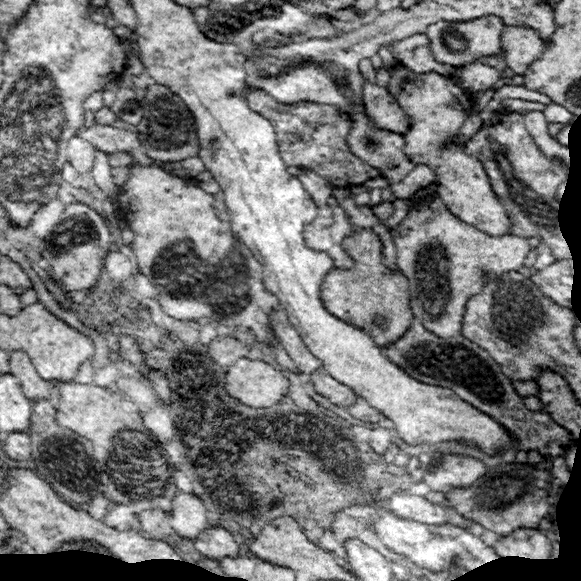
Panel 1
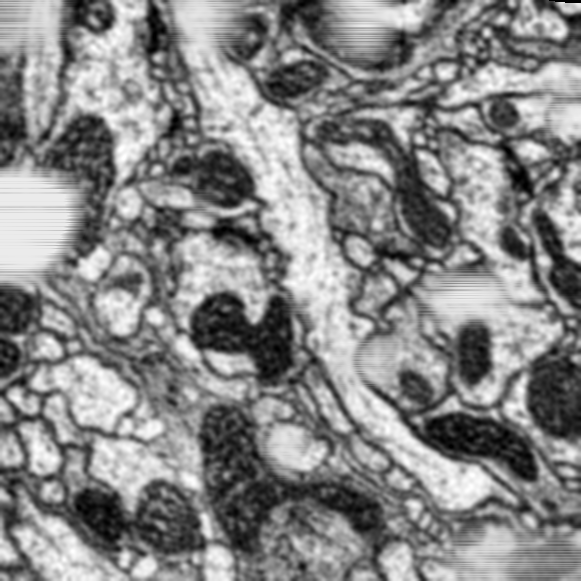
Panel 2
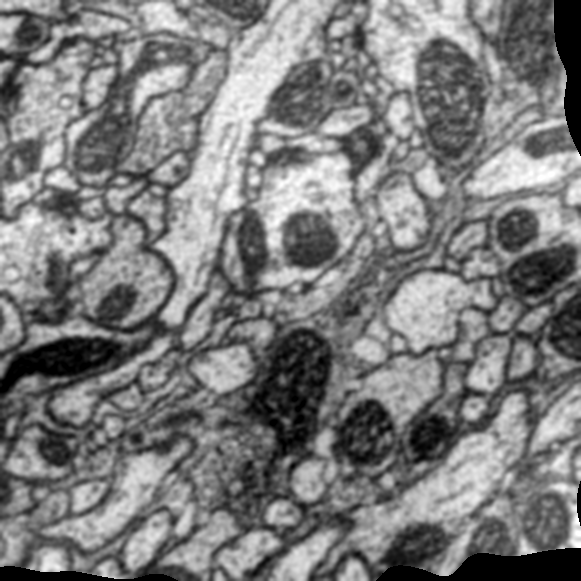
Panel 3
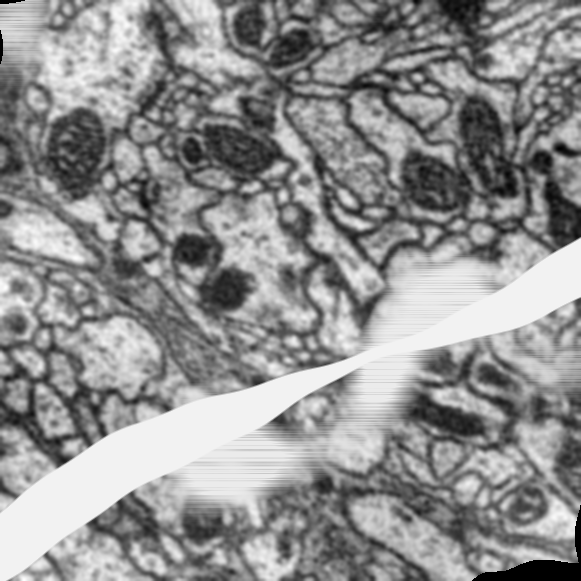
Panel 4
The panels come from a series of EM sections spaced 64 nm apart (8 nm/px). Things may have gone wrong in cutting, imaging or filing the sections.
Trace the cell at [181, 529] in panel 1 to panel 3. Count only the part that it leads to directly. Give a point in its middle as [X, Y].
[307, 486]

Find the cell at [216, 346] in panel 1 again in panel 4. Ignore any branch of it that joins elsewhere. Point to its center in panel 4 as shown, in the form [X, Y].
[314, 414]

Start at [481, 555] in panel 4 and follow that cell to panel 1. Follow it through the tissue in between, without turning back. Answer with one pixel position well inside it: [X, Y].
[417, 508]

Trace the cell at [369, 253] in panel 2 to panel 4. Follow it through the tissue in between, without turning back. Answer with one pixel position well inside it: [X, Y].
[348, 200]

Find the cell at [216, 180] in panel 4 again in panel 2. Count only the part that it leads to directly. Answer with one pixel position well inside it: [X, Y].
[164, 197]

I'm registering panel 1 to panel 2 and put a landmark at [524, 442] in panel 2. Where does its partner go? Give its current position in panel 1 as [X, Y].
[487, 365]

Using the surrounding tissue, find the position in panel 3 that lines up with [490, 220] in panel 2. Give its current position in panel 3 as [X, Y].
[37, 142]

